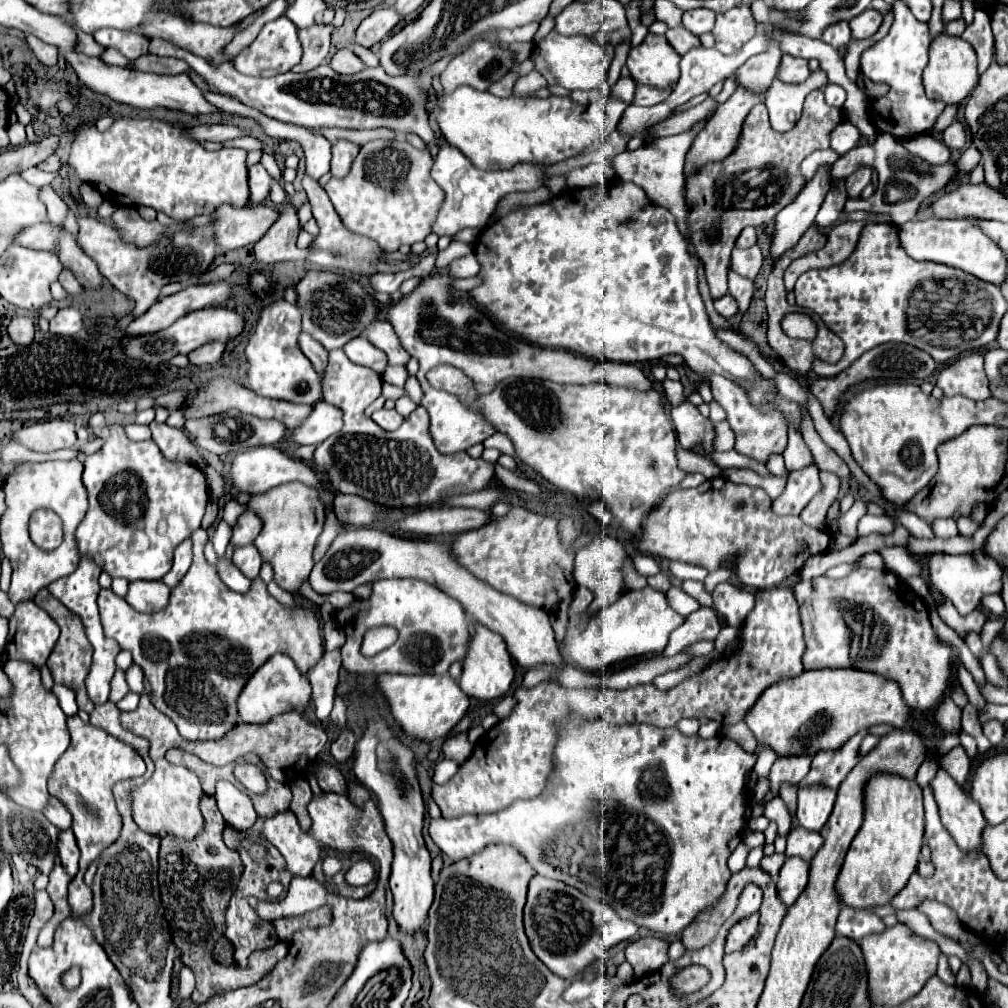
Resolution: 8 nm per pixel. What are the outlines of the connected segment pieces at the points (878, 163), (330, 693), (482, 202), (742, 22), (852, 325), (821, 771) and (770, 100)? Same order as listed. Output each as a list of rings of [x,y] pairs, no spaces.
[[[879,134],[877,140],[869,145],[859,146],[842,155],[831,167],[832,178],[846,179],[857,168],[861,166],[871,166],[877,170],[877,176],[881,176],[881,182],[877,182],[875,194],[869,200],[863,198],[847,198],[845,202],[845,212],[851,210],[873,210],[873,212],[889,212],[893,216],[895,224],[905,224],[909,220],[915,218],[915,212],[919,210],[919,206],[937,190],[941,190],[953,176],[955,172],[971,172],[975,168],[975,164],[981,160],[981,154],[977,152],[977,148],[969,146],[963,156],[959,158],[957,166],[951,164],[943,164],[943,166],[931,166],[927,162],[923,162],[917,156],[911,156],[903,144],[899,140],[895,140],[889,134]]]
[[[341,650],[325,652],[323,658],[309,670],[307,678],[313,686],[313,704],[315,704],[315,716],[319,720],[329,718],[329,712],[333,708],[335,688],[339,682],[339,668],[341,668]]]
[[[443,144],[439,150],[431,176],[445,192],[445,200],[439,208],[439,214],[433,222],[433,232],[437,236],[453,236],[463,228],[485,228],[489,216],[495,214],[499,202],[513,192],[533,192],[543,186],[545,164],[515,164],[507,170],[481,170],[471,164],[467,156],[461,154],[455,146]]]
[[[743,2],[729,12],[717,14],[717,24],[713,28],[715,48],[723,54],[733,54],[741,44],[745,44],[755,34],[755,20],[751,16],[749,4]]]
[[[867,224],[861,230],[857,248],[843,264],[821,268],[821,270],[807,270],[805,274],[801,274],[795,284],[797,306],[815,312],[823,320],[823,324],[831,332],[835,332],[845,344],[843,358],[833,368],[815,368],[815,374],[825,378],[837,376],[841,370],[847,370],[863,352],[885,342],[905,342],[929,352],[937,362],[947,362],[961,356],[967,350],[977,350],[997,340],[997,328],[999,328],[1001,316],[1007,312],[1007,304],[1005,304],[1005,298],[1001,296],[999,286],[995,284],[989,284],[989,290],[987,290],[991,310],[983,310],[985,320],[977,324],[977,330],[973,332],[973,336],[949,334],[949,344],[937,344],[937,340],[917,340],[913,332],[909,332],[905,304],[909,304],[909,292],[913,292],[913,288],[927,278],[935,278],[935,280],[959,278],[963,282],[975,282],[975,286],[983,292],[987,288],[985,282],[965,274],[963,270],[937,264],[937,262],[917,262],[909,258],[905,250],[899,246],[895,224]]]
[[[859,732],[853,738],[849,738],[837,752],[817,752],[813,756],[813,764],[805,780],[799,782],[799,788],[807,788],[809,784],[825,784],[827,788],[837,790],[839,784],[845,780],[845,776],[851,772],[851,768],[859,762],[857,760],[857,748],[861,740],[867,736],[867,732]]]
[[[821,68],[815,70],[801,84],[785,84],[779,78],[775,78],[765,94],[765,106],[769,108],[771,126],[777,132],[791,130],[797,124],[797,120],[801,118],[801,106],[803,106],[805,96],[823,86],[827,86],[827,80],[825,80],[825,72],[821,72]]]

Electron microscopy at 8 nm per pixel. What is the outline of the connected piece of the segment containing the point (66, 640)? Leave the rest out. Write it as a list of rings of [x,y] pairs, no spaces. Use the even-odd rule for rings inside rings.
[[[43,588],[41,592],[37,592],[35,604],[37,604],[39,608],[43,608],[43,610],[59,624],[59,628],[61,628],[61,636],[59,636],[59,640],[57,640],[57,644],[55,644],[49,660],[47,660],[47,666],[49,666],[49,670],[51,670],[51,674],[53,674],[53,680],[55,680],[57,684],[63,684],[63,686],[71,688],[71,690],[75,692],[75,696],[77,696],[77,706],[79,706],[79,710],[85,710],[87,714],[91,714],[91,712],[93,712],[93,702],[89,700],[89,696],[87,696],[87,692],[85,692],[83,680],[85,680],[85,676],[87,676],[87,672],[89,672],[89,664],[91,664],[91,654],[93,654],[93,650],[91,650],[91,644],[89,644],[89,640],[87,640],[87,636],[85,636],[85,632],[83,632],[81,618],[75,616],[71,610],[67,610],[47,588]]]

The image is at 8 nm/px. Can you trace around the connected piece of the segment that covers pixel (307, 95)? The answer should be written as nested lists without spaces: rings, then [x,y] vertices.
[[[166,40],[150,41],[149,53],[161,57],[174,57],[185,60],[211,88],[219,94],[237,98],[241,104],[263,112],[269,118],[289,122],[303,128],[391,128],[395,132],[413,132],[429,144],[435,134],[429,126],[425,110],[425,90],[431,88],[433,74],[439,74],[455,54],[441,58],[431,70],[423,70],[421,76],[389,76],[381,66],[365,68],[353,76],[341,76],[333,72],[331,66],[323,64],[309,72],[295,74],[285,72],[271,78],[251,78],[239,74],[231,62],[211,64],[189,51],[179,48]]]

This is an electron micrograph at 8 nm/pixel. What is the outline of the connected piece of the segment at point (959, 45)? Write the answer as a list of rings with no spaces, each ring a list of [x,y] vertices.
[[[945,30],[933,38],[929,46],[929,62],[923,70],[923,86],[929,98],[943,100],[947,104],[961,102],[977,86],[977,54],[973,46],[961,36],[949,36]]]

